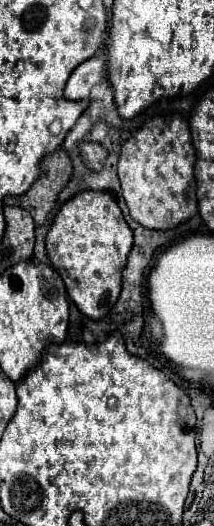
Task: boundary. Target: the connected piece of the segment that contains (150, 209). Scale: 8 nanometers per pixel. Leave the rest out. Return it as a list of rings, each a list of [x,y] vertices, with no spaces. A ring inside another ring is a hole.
[[[155,116],[147,120],[131,138],[123,142],[117,162],[123,198],[129,206],[131,218],[145,228],[167,230],[195,216],[197,184],[193,176],[193,164],[195,148],[191,144],[189,122],[183,116]]]

